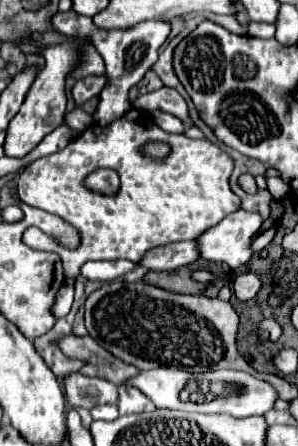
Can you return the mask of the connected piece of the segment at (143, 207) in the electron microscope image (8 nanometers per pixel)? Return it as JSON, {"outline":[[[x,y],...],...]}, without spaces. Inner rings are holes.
{"outline":[[[130,109],[124,119],[118,119],[108,129],[100,129],[90,125],[76,141],[72,141],[66,149],[56,151],[52,155],[36,159],[28,165],[18,177],[18,197],[30,207],[42,209],[46,213],[58,215],[66,223],[70,223],[78,235],[80,245],[76,249],[62,247],[54,237],[42,233],[40,229],[30,227],[24,233],[24,243],[32,249],[58,253],[68,279],[76,279],[80,267],[86,261],[104,261],[104,259],[130,259],[138,263],[146,251],[168,245],[176,241],[188,241],[200,237],[206,229],[218,225],[226,215],[240,209],[240,197],[230,189],[230,175],[234,171],[234,159],[222,151],[218,145],[204,139],[188,139],[186,135],[172,135],[162,131],[148,111]],[[148,141],[164,141],[170,147],[170,153],[162,159],[154,159],[142,153],[142,147]],[[96,169],[114,169],[120,177],[120,189],[114,197],[102,197],[96,191],[90,191],[84,185],[84,179]]]}

